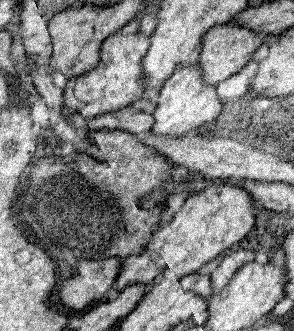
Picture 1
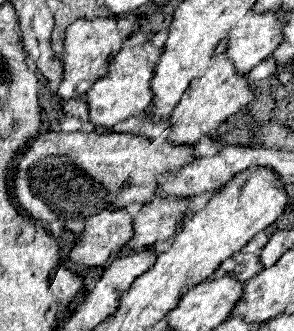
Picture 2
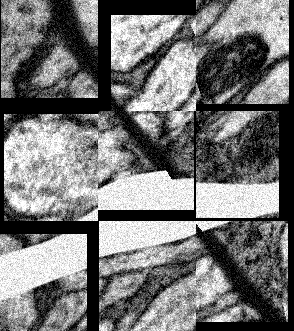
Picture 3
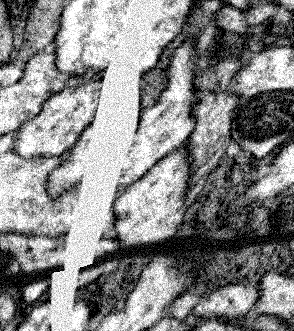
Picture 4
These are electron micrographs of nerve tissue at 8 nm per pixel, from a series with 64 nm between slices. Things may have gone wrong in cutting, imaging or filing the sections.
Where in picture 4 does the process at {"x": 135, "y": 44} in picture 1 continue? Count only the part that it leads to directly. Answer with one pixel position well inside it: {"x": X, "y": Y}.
{"x": 52, "y": 132}

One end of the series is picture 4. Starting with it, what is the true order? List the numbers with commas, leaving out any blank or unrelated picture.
4, 3, 2, 1

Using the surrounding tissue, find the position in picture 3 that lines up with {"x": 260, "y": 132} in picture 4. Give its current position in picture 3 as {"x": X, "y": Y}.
{"x": 213, "y": 90}

